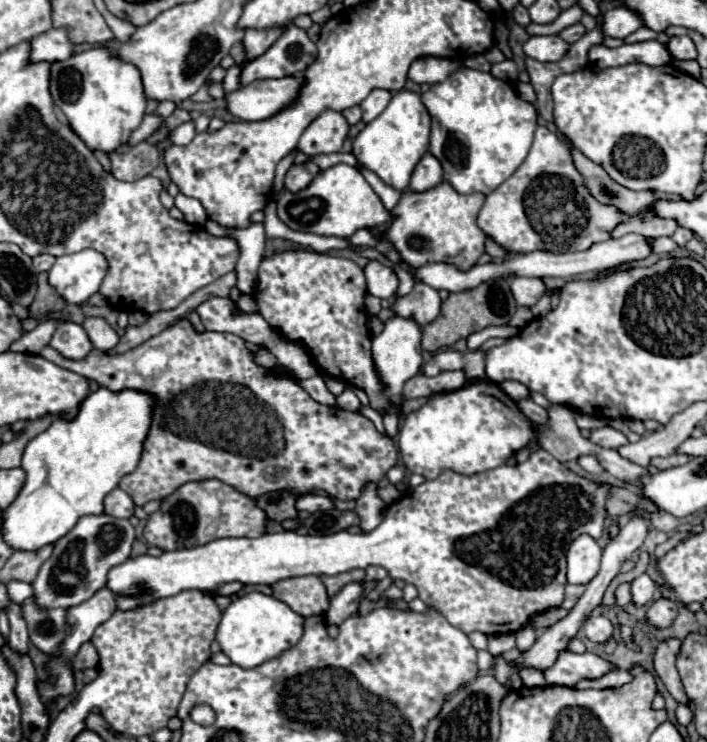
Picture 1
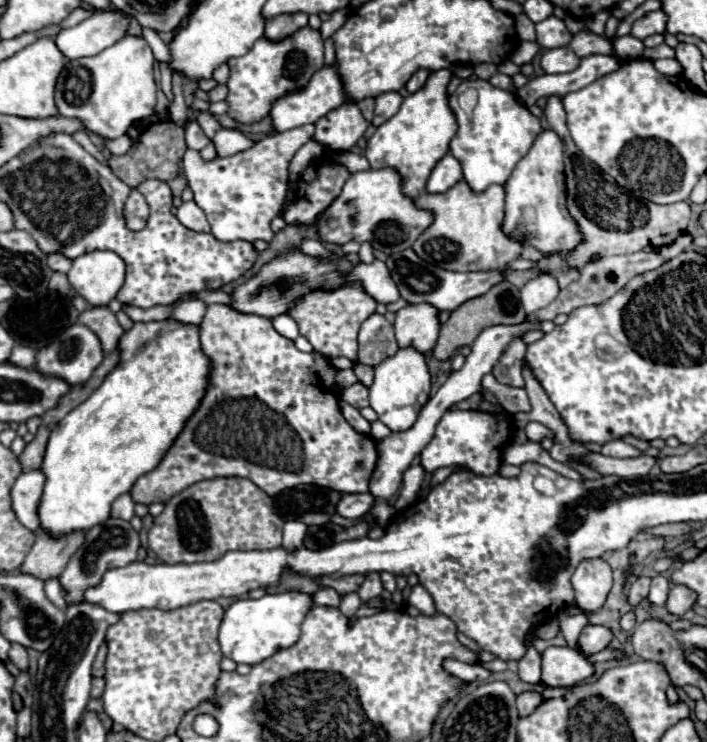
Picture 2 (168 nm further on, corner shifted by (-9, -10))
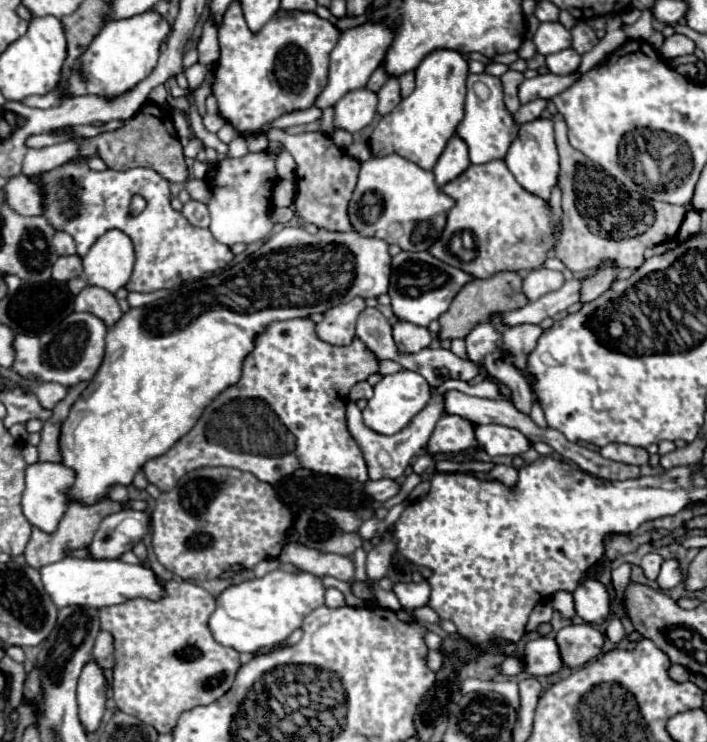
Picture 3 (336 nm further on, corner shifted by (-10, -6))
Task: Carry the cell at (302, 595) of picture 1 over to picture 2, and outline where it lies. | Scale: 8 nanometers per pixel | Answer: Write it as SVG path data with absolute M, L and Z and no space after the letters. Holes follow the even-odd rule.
M322 588L320 592L314 594L314 604L316 606L340 606L340 594L332 588Z

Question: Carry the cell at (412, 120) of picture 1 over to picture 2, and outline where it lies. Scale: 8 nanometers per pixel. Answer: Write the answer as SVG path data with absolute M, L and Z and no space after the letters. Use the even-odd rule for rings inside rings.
M434 70L430 72L426 84L404 98L400 110L382 126L376 128L366 146L366 158L372 168L396 168L404 176L404 192L410 198L416 198L424 192L426 180L436 166L436 162L448 152L450 140L458 130L454 112L448 104L448 84L452 80L452 70Z

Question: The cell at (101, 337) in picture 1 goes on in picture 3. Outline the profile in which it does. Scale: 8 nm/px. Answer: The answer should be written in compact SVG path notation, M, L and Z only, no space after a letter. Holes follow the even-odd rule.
M87 286L81 294L75 296L75 312L89 312L105 322L107 328L115 326L121 318L121 308L113 294L103 288Z

